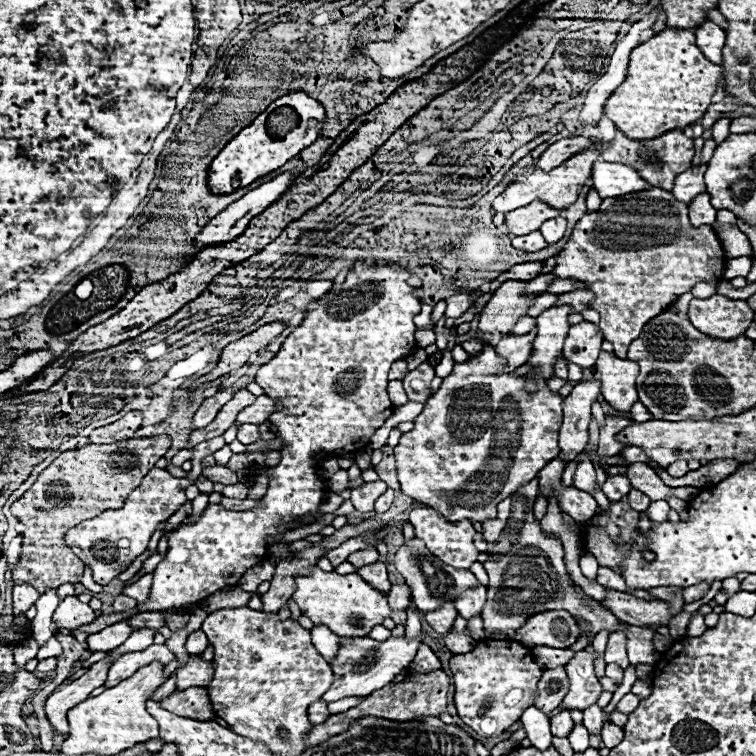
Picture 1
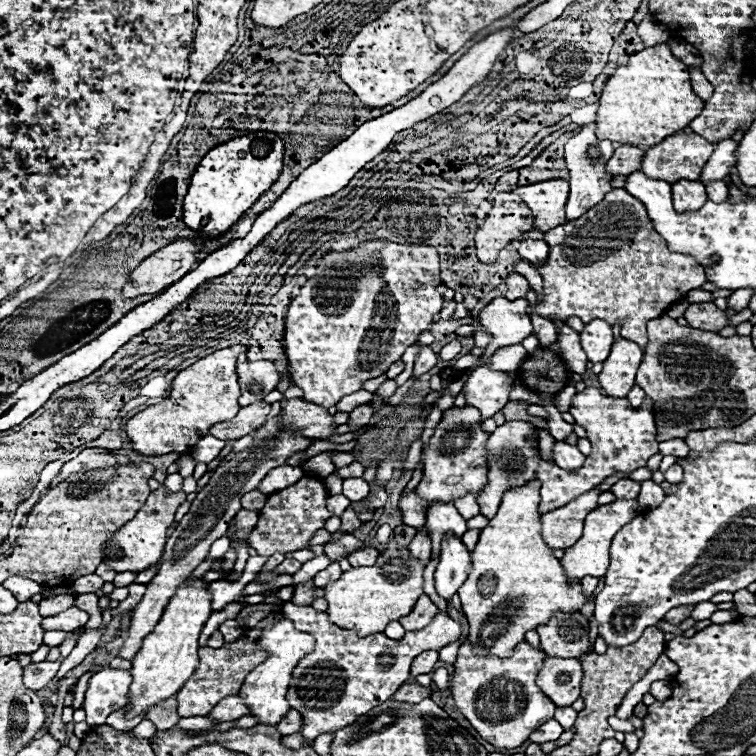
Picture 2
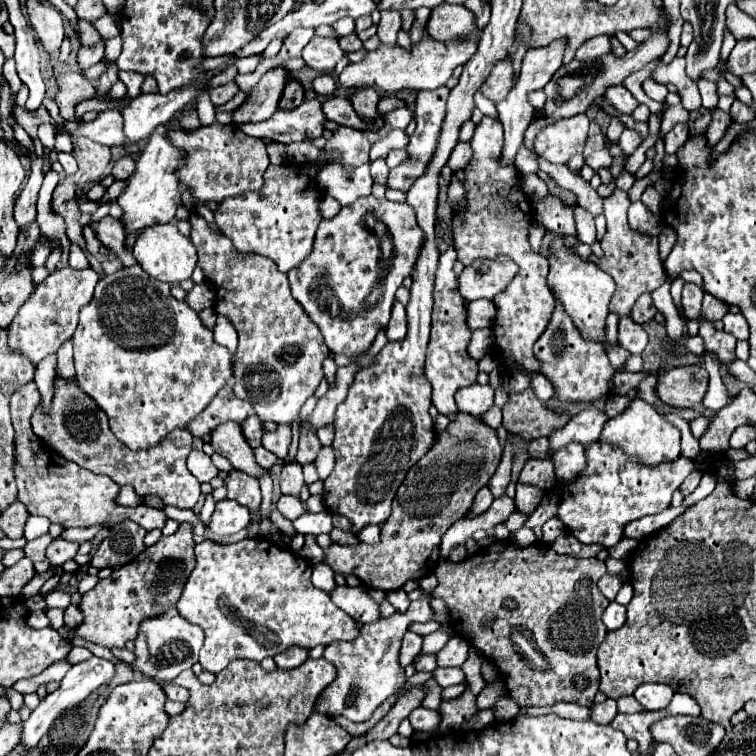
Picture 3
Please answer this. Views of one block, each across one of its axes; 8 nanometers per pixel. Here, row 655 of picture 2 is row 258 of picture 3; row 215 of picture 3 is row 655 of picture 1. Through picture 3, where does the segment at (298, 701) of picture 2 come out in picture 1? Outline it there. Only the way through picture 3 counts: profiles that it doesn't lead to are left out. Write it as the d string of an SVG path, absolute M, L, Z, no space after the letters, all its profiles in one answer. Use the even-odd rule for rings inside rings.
M422 634L414 640L410 640L406 636L400 636L400 638L390 636L386 642L376 642L368 636L366 638L342 638L338 656L332 662L334 684L322 696L322 700L330 704L330 702L342 700L346 696L368 696L374 690L380 690L382 686L386 686L394 680L394 674L398 674L398 670L404 670L410 666L420 644L422 644Z

